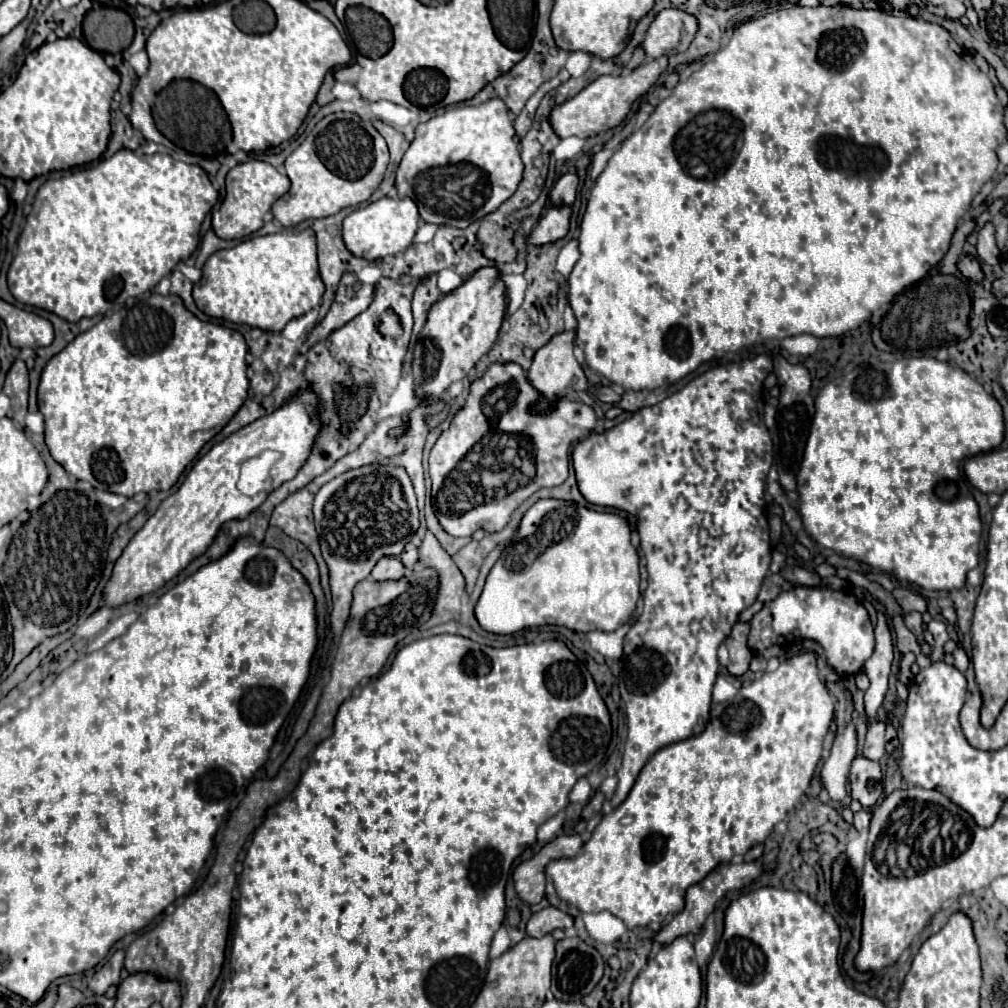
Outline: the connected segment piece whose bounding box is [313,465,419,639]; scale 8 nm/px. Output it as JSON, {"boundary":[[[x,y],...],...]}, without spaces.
{"boundary":[[[367,465],[361,469],[351,469],[347,473],[337,475],[329,483],[325,483],[319,493],[315,495],[313,503],[315,513],[315,529],[319,533],[319,545],[323,559],[329,567],[329,585],[331,585],[331,597],[333,597],[333,609],[331,609],[331,633],[335,639],[339,639],[343,625],[349,617],[349,607],[353,599],[353,587],[367,579],[371,569],[377,565],[381,557],[397,557],[401,555],[403,547],[411,541],[413,533],[419,529],[419,511],[417,511],[417,499],[413,485],[409,483],[409,477],[405,475],[405,469],[401,467],[381,467],[381,465]]]}

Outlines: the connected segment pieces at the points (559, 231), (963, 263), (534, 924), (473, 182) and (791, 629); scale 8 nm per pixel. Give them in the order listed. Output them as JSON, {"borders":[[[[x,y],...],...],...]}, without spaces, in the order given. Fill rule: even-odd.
{"borders":[[[[551,207],[547,215],[543,215],[543,219],[529,233],[527,245],[543,247],[563,239],[569,231],[569,215],[571,215],[571,207]]],[[[963,255],[957,265],[959,265],[959,271],[961,271],[967,279],[973,279],[973,281],[981,281],[981,279],[983,279],[979,259],[975,259],[975,257],[971,257],[971,255]]],[[[545,907],[529,919],[527,935],[529,937],[543,937],[543,935],[549,935],[553,929],[569,929],[569,927],[573,927],[571,915],[567,915],[555,907]]],[[[495,97],[477,106],[463,103],[449,105],[442,114],[434,116],[427,123],[417,125],[415,139],[399,163],[395,187],[401,199],[409,197],[417,203],[423,221],[463,229],[473,221],[497,211],[497,207],[505,199],[509,199],[509,195],[513,195],[513,191],[521,183],[521,173],[523,163],[517,149],[513,121],[509,119],[509,109],[499,97]]],[[[793,589],[781,593],[775,601],[765,603],[765,607],[751,619],[749,647],[753,651],[763,651],[771,645],[785,645],[793,639],[813,639],[817,641],[825,655],[827,665],[841,677],[849,677],[861,671],[863,663],[873,653],[873,625],[869,621],[867,609],[855,601],[853,595],[839,599],[831,589]]]]}

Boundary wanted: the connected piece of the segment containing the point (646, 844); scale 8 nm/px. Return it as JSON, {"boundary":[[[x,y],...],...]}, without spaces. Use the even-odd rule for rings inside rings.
{"boundary":[[[811,651],[783,661],[775,671],[765,673],[761,679],[755,679],[749,685],[743,685],[731,701],[715,703],[711,707],[711,721],[709,721],[707,729],[701,735],[695,735],[695,737],[689,737],[685,741],[667,745],[661,751],[657,751],[645,763],[645,767],[641,769],[639,777],[637,777],[637,781],[631,789],[631,793],[627,795],[627,799],[619,807],[615,807],[611,813],[603,815],[603,819],[595,827],[591,839],[581,847],[579,855],[571,857],[571,859],[551,861],[545,867],[545,873],[553,879],[553,885],[555,885],[555,891],[559,895],[559,899],[571,903],[573,907],[577,907],[583,913],[611,911],[615,917],[619,917],[627,925],[627,929],[643,927],[643,925],[649,925],[649,923],[661,923],[661,921],[665,921],[665,917],[669,913],[679,913],[683,909],[683,897],[685,897],[687,887],[699,883],[719,863],[727,863],[737,855],[745,855],[751,847],[763,843],[769,837],[769,833],[773,831],[773,827],[779,821],[783,821],[791,809],[795,809],[799,799],[805,795],[805,791],[809,787],[809,781],[815,773],[815,767],[821,759],[821,745],[823,745],[823,739],[829,731],[829,723],[833,719],[833,707],[835,707],[833,699],[829,697],[827,687],[821,681],[819,671],[817,671],[815,653],[811,653]]]}

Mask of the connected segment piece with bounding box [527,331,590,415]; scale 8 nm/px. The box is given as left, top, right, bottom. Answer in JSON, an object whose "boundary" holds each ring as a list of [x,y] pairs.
{"boundary":[[[565,331],[565,333],[559,333],[555,335],[545,347],[541,347],[535,357],[533,357],[533,365],[531,369],[527,371],[527,381],[537,389],[537,393],[541,395],[541,401],[537,401],[531,411],[533,413],[551,413],[557,405],[559,399],[571,395],[571,393],[577,393],[577,391],[590,390],[589,383],[587,383],[587,377],[583,373],[583,369],[579,367],[575,355],[573,355],[573,341],[575,341],[575,333],[573,331]]]}

